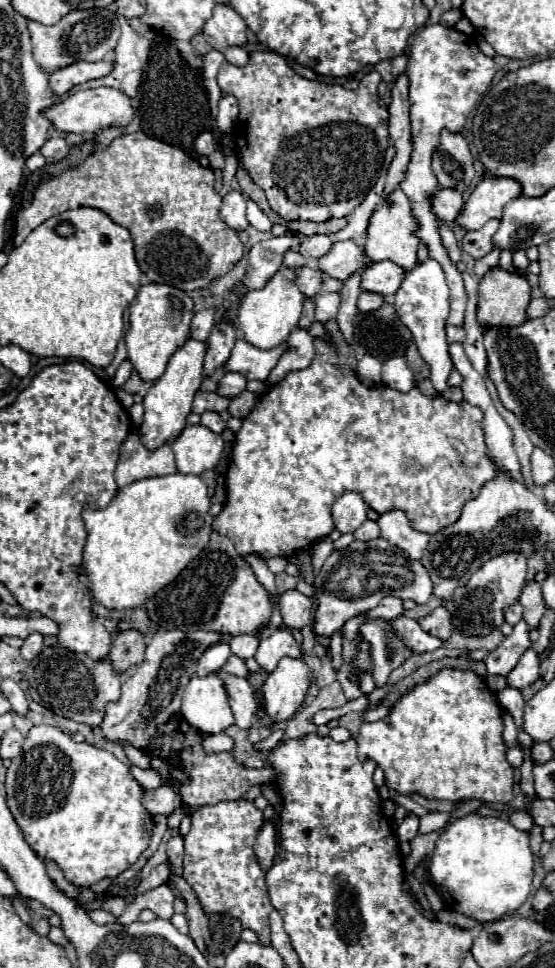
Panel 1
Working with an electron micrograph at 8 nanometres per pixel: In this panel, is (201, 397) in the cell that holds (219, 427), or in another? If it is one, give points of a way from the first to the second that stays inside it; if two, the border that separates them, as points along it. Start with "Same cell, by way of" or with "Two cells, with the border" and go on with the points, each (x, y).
Two cells, with the border (201, 416), (203, 413), (206, 413), (207, 411), (214, 411), (223, 415)

